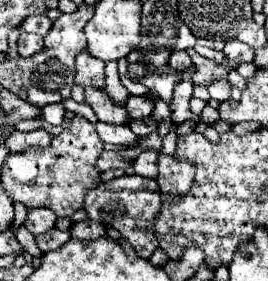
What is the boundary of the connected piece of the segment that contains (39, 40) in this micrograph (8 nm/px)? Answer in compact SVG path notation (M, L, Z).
M24 34L18 42L18 52L24 58L34 56L36 52L40 52L44 48L44 38L42 36L32 36L32 34Z

